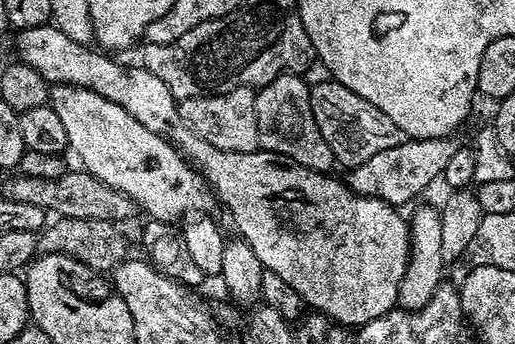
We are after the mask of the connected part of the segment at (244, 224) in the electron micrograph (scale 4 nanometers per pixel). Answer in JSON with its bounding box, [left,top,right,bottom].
[17,23,410,327]

